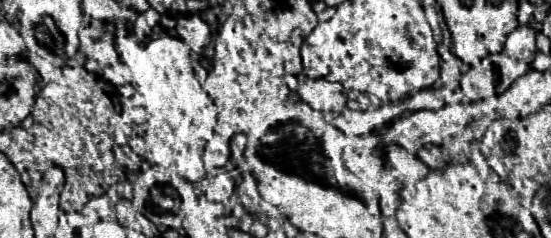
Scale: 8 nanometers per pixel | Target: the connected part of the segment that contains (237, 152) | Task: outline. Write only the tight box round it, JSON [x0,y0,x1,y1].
[230,134,246,166]

